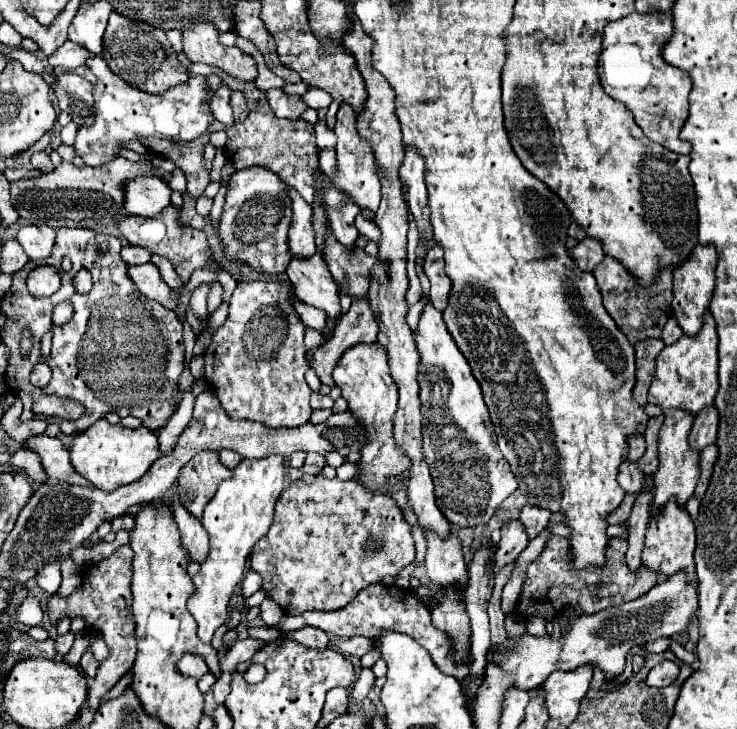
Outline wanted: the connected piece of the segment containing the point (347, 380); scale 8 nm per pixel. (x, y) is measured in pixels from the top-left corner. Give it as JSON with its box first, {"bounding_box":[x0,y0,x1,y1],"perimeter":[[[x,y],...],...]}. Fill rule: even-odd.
{"bounding_box":[333,345,411,493],"perimeter":[[[355,345],[355,349],[349,349],[339,359],[335,371],[333,371],[335,385],[341,389],[341,397],[349,405],[349,413],[359,421],[359,425],[365,429],[365,445],[359,451],[359,483],[375,493],[375,491],[391,491],[391,489],[403,489],[407,487],[407,475],[411,461],[409,457],[397,449],[395,437],[393,437],[393,417],[397,411],[397,387],[395,381],[389,375],[387,367],[387,353],[373,345]],[[397,477],[401,483],[391,487],[389,479]]]}

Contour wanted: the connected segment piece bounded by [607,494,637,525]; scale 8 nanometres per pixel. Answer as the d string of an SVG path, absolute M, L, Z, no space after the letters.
M626 494L621 505L607 518L607 523L614 525L626 522L631 514L636 498L637 494Z

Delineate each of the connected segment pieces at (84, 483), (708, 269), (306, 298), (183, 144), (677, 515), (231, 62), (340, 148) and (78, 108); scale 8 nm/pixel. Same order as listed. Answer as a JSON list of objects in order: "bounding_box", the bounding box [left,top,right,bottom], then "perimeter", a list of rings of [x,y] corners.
[{"bounding_box":[27,435,93,489],"perimeter":[[[39,435],[39,439],[31,439],[31,443],[27,443],[27,449],[33,449],[35,453],[41,455],[43,467],[45,467],[45,471],[47,471],[47,475],[51,479],[93,489],[93,483],[83,479],[75,471],[75,467],[71,465],[69,449],[59,439],[53,439],[53,437],[47,437],[47,435]]]},{"bounding_box":[671,245,717,335],"perimeter":[[[697,245],[691,257],[675,267],[673,271],[673,307],[671,313],[677,325],[685,331],[685,335],[697,335],[703,327],[703,315],[709,311],[709,303],[715,291],[715,267],[717,267],[717,251],[713,247]]]},{"bounding_box":[287,253,341,335],"perimeter":[[[317,253],[311,259],[291,259],[287,267],[287,277],[299,301],[327,313],[327,325],[321,335],[331,335],[341,317],[341,305],[337,285],[331,279],[331,273],[327,271],[323,259],[319,259]]]},{"bounding_box":[141,120,225,197],"perimeter":[[[214,120],[209,131],[195,141],[167,141],[167,139],[141,139],[143,147],[151,153],[171,159],[187,177],[187,193],[191,197],[201,197],[205,187],[211,183],[209,169],[203,165],[203,147],[209,141],[209,133],[221,131],[225,125]]]},{"bounding_box":[643,503,695,583],"perimeter":[[[667,503],[663,511],[649,521],[647,535],[645,535],[645,549],[643,549],[643,565],[657,573],[657,583],[667,581],[671,575],[683,571],[687,575],[687,583],[695,581],[695,563],[693,563],[693,551],[695,551],[695,525],[689,517],[689,513],[679,507],[677,503]]]},{"bounding_box":[183,23,257,81],"perimeter":[[[199,23],[183,31],[183,51],[191,63],[207,63],[223,69],[227,75],[237,77],[241,81],[255,81],[257,77],[257,65],[251,55],[241,53],[237,47],[223,47],[219,41],[219,33],[215,31],[215,25],[211,23]]]},{"bounding_box":[331,105,381,211],"perimeter":[[[345,105],[339,109],[337,113],[337,123],[333,127],[335,135],[337,135],[337,171],[335,175],[331,175],[331,183],[343,191],[347,197],[351,197],[361,209],[369,209],[369,211],[377,211],[379,201],[381,201],[381,191],[379,191],[379,177],[375,173],[375,161],[371,159],[371,147],[367,147],[367,141],[359,137],[357,133],[357,125],[355,125],[355,113],[349,111],[349,115],[345,113]]]},{"bounding_box":[55,75,93,125],"perimeter":[[[59,75],[55,87],[55,101],[59,111],[71,115],[81,125],[93,125],[93,85],[77,75]]]}]

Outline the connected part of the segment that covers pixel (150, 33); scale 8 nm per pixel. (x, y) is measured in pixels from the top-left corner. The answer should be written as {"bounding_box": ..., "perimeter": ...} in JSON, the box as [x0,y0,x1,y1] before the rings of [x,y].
{"bounding_box":[103,13,189,95],"perimeter":[[[115,13],[109,17],[109,23],[105,29],[103,59],[107,61],[109,69],[115,75],[119,75],[127,85],[153,93],[153,95],[161,95],[167,89],[181,85],[189,79],[187,69],[177,61],[177,53],[171,49],[171,43],[165,31],[155,29],[147,23],[135,23]]]}

